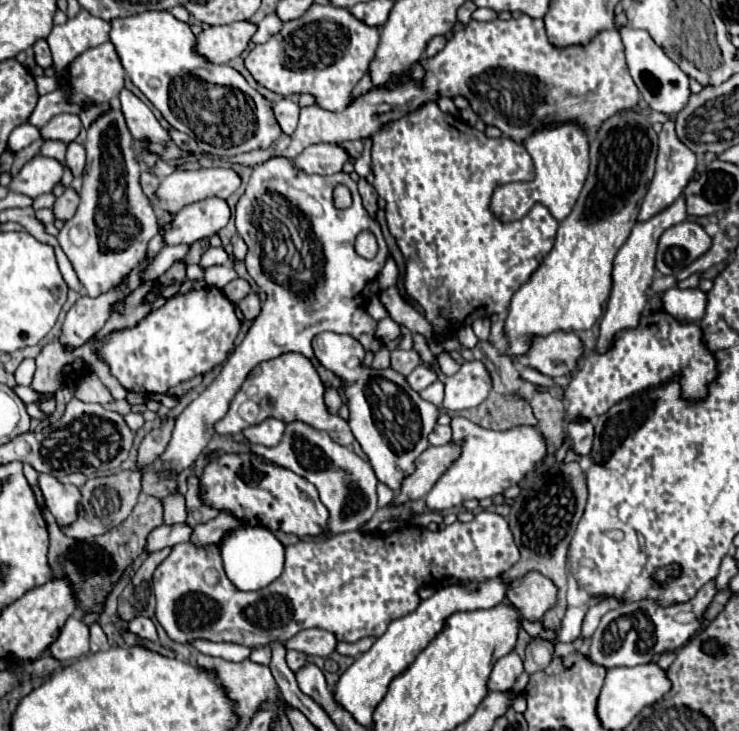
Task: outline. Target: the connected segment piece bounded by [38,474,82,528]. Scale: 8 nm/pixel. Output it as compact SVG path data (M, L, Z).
M40 474L38 484L46 498L46 508L52 512L56 522L64 528L76 522L78 506L80 506L80 488L74 484L62 484L48 474Z

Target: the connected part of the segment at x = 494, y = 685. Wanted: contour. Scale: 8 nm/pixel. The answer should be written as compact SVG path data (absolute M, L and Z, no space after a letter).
M516 652L506 654L504 658L500 658L494 668L492 674L488 678L488 690L490 692L506 692L512 688L512 684L516 682L516 678L524 672L522 666L522 658Z

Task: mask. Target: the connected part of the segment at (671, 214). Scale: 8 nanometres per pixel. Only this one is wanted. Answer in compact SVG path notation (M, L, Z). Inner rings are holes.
M680 196L670 208L666 208L660 214L656 214L648 222L638 222L634 226L630 238L626 240L626 244L616 254L614 276L612 276L614 278L614 282L612 282L612 294L610 294L608 308L606 308L606 314L602 318L602 324L600 324L600 338L598 338L598 346L596 346L598 354L606 354L614 346L618 332L638 326L640 314L642 314L642 310L646 308L646 302L648 302L646 290L650 288L650 284L654 280L654 272L656 272L656 268L654 268L656 242L658 242L660 234L666 228L670 228L674 224L680 224L684 220L686 220L686 204L684 204L684 196Z

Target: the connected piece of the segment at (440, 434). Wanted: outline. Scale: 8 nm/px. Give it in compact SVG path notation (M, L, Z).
M436 424L434 430L432 430L432 434L428 436L428 442L430 442L432 446L444 446L444 444L448 444L450 440L452 440L452 430L450 430L450 426L440 426L440 424Z

